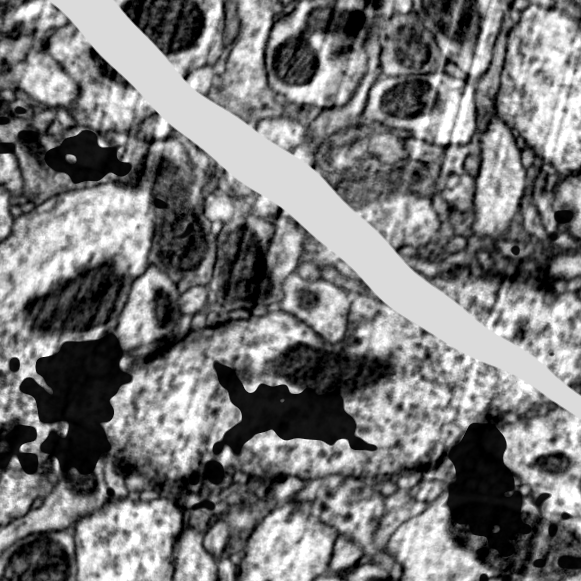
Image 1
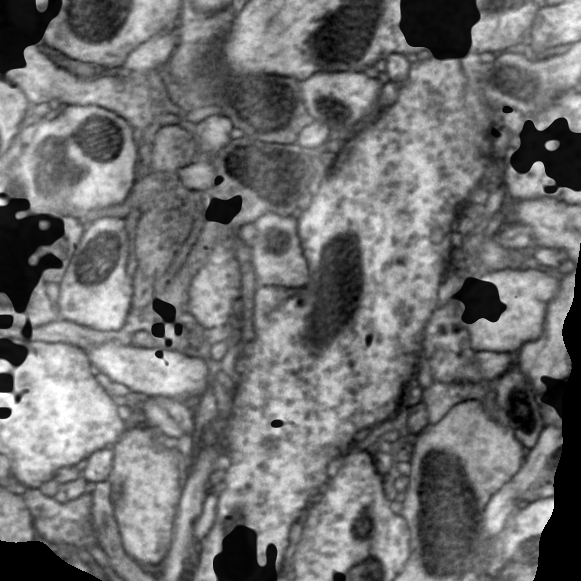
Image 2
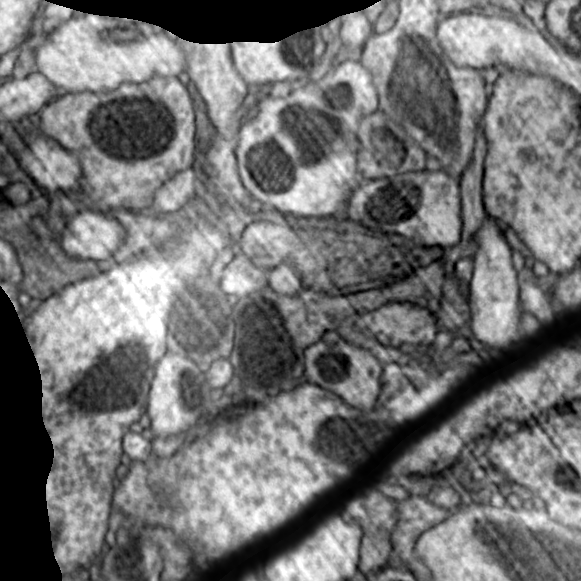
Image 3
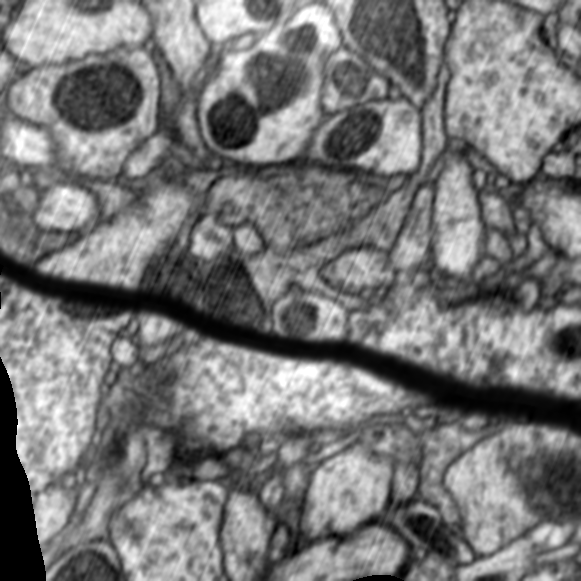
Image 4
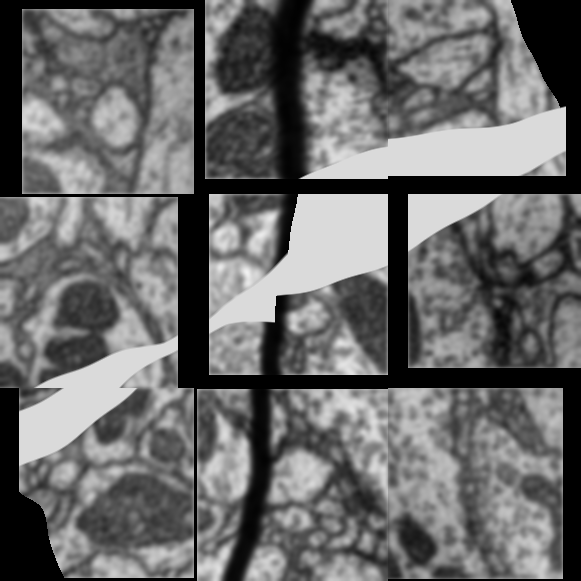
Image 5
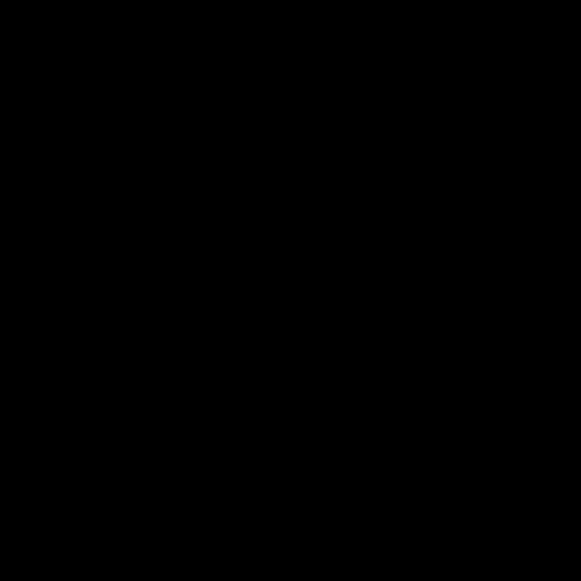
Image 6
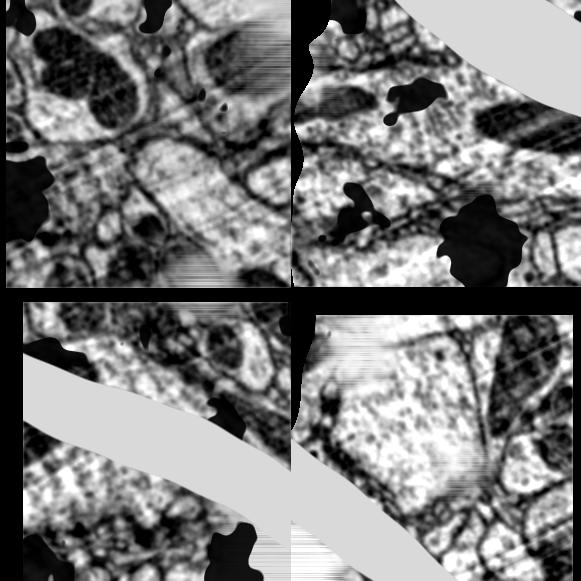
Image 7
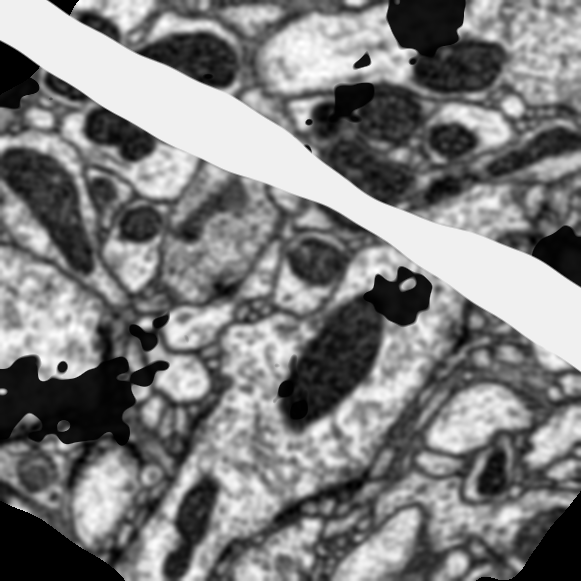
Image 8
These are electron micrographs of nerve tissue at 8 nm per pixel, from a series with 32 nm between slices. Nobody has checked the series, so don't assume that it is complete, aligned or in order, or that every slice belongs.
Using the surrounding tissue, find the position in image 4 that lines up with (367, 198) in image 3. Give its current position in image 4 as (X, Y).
(326, 135)

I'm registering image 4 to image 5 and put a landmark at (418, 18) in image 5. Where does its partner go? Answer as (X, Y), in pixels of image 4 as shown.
(191, 531)

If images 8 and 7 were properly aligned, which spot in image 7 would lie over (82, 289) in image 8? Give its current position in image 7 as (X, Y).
(479, 440)

